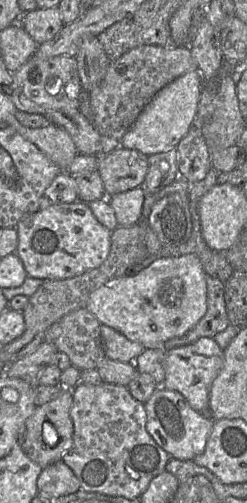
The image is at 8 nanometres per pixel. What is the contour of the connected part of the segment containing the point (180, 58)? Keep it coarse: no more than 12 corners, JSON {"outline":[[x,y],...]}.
{"outline":[[140,45],[90,95],[102,153],[167,84],[197,67],[189,46]]}

